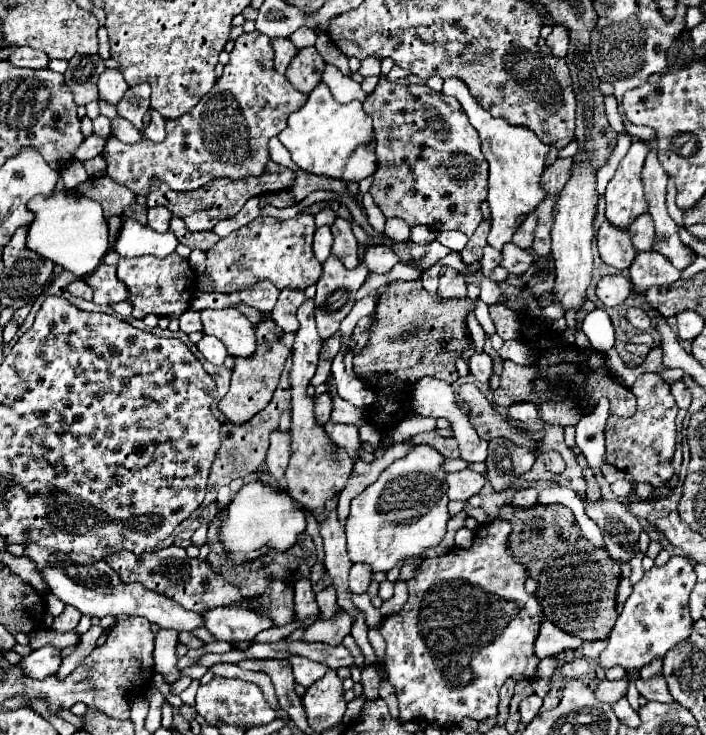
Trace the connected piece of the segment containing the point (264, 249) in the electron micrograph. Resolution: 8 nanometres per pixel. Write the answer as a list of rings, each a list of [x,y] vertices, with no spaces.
[[[301,214],[301,216],[295,216],[295,218],[291,218],[291,220],[279,220],[279,218],[271,218],[271,216],[257,216],[253,222],[245,224],[243,228],[239,228],[239,230],[233,232],[233,234],[221,238],[211,250],[207,250],[207,280],[213,284],[213,290],[215,290],[215,292],[239,292],[241,288],[251,288],[253,284],[257,284],[257,280],[263,280],[263,278],[271,280],[277,288],[301,288],[301,290],[303,290],[303,288],[311,286],[313,282],[317,282],[319,276],[321,276],[321,264],[315,260],[313,250],[311,250],[313,232],[315,232],[315,222],[313,222],[313,216],[311,216],[311,214]]]

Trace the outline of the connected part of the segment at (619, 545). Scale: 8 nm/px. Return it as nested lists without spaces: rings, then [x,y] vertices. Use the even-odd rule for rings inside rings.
[[[583,498],[585,514],[595,520],[605,536],[605,550],[613,560],[627,562],[637,552],[637,542],[641,534],[639,520],[629,514],[627,506],[617,500],[589,500]]]

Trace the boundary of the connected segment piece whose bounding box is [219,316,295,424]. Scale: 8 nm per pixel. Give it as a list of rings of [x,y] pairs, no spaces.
[[[263,316],[263,320],[259,324],[255,324],[255,336],[257,336],[255,354],[249,358],[235,358],[231,388],[219,400],[219,410],[233,424],[247,422],[253,414],[257,414],[259,410],[263,410],[269,404],[273,390],[277,388],[279,376],[283,372],[285,360],[291,354],[293,340],[295,340],[295,334],[289,334],[289,332],[283,332],[281,328],[277,328],[277,324],[273,324],[273,320],[269,316]]]

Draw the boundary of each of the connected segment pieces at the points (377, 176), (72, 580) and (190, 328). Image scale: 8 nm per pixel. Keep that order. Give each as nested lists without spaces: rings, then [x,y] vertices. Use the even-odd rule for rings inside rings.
[[[387,76],[379,78],[377,88],[363,102],[373,120],[377,140],[377,172],[373,174],[371,196],[385,216],[403,218],[407,224],[425,224],[433,230],[459,230],[467,236],[481,222],[481,202],[487,200],[487,164],[479,146],[477,130],[465,120],[461,106],[423,84],[395,84]]]
[[[29,544],[25,546],[25,556],[29,556],[35,564],[37,570],[43,572],[45,582],[49,584],[51,592],[69,606],[75,606],[79,612],[87,614],[87,616],[97,616],[103,618],[107,614],[113,616],[143,616],[147,618],[151,624],[157,624],[159,628],[173,628],[173,630],[187,630],[191,632],[197,626],[203,626],[201,614],[197,612],[189,612],[185,608],[181,608],[179,604],[175,604],[171,598],[161,596],[153,590],[147,590],[141,584],[125,584],[117,572],[113,572],[113,568],[109,568],[109,564],[105,564],[105,560],[101,562],[93,562],[89,556],[85,554],[67,554],[65,562],[61,560],[61,556],[57,556],[55,552],[41,548],[39,544]],[[65,564],[71,564],[73,568],[67,568]]]
[[[183,312],[181,318],[179,318],[179,328],[185,332],[185,334],[191,334],[191,332],[197,332],[201,330],[201,320],[199,320],[199,312]]]

